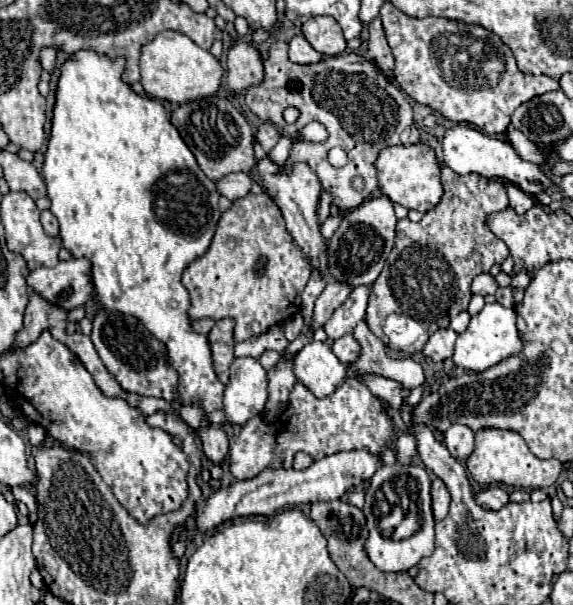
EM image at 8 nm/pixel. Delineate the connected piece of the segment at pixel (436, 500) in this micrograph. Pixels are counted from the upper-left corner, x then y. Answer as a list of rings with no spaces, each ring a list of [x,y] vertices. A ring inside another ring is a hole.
[[[436,478],[432,482],[432,512],[434,512],[436,522],[444,520],[444,516],[448,514],[448,506],[450,506],[450,494],[448,494],[444,482],[440,478]]]

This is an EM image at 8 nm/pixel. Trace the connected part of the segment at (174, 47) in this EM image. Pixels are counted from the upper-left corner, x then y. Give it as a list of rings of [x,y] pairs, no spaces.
[[[164,30],[142,46],[140,76],[140,84],[148,96],[164,102],[190,102],[212,96],[218,90],[222,66],[208,50],[196,46],[188,36],[174,30]]]

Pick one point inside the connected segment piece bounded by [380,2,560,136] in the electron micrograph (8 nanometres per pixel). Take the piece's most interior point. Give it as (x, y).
(429, 52)

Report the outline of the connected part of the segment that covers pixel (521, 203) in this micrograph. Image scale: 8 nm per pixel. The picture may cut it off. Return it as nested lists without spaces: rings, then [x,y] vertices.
[[[506,184],[506,192],[508,192],[508,198],[510,198],[510,206],[522,214],[522,212],[528,212],[532,206],[534,206],[534,198],[526,192],[522,192],[518,186],[514,184]]]

